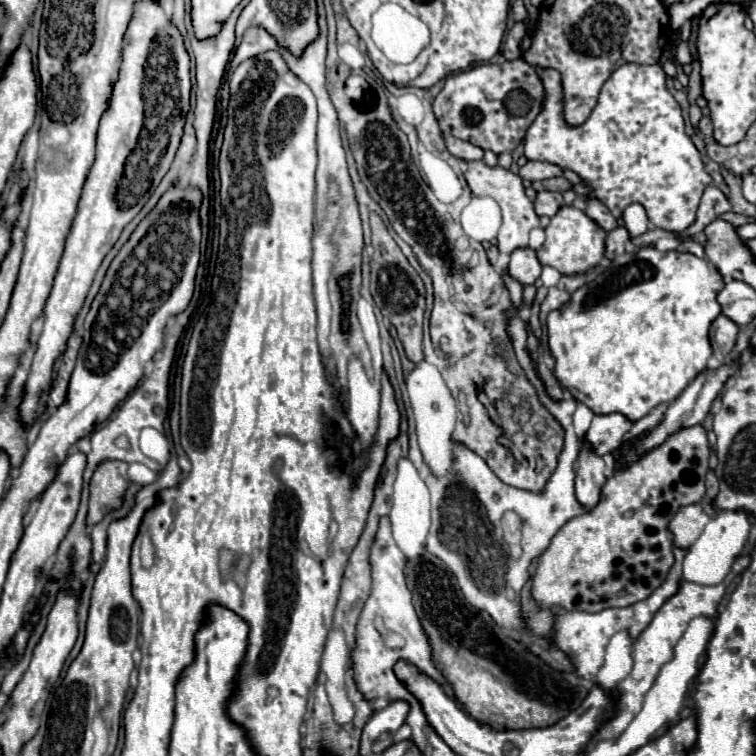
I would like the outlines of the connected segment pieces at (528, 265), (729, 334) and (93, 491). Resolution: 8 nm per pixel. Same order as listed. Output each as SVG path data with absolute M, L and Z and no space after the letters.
M532 249L514 251L514 255L510 255L508 275L514 277L522 287L534 285L534 281L540 277L540 271L542 271L542 265L536 259L536 253Z
M718 315L710 327L710 345L718 361L724 361L726 355L734 349L736 337L738 337L738 325L726 319L726 315Z
M106 459L98 463L92 479L90 479L90 501L88 501L88 515L86 523L96 525L102 517L120 505L122 495L128 487L128 465L124 461Z

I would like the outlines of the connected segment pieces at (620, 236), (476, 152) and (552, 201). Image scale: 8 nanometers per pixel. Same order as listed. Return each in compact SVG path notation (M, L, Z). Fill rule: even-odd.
M616 227L606 235L606 259L614 261L624 253L624 243L628 241L628 231L624 227Z
M446 137L446 147L448 151L458 157L458 159L464 159L464 161L474 161L474 159L482 159L484 151L468 141L462 141L462 139L456 139L456 137Z
M538 191L534 199L534 209L538 217L552 217L562 205L562 193L554 191Z

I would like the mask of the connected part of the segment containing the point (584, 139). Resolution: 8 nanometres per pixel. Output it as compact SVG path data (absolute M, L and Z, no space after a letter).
M658 63L620 65L604 83L598 103L590 113L590 119L586 119L580 127L568 127L562 119L562 82L558 71L544 69L542 83L546 89L546 105L544 111L536 117L536 121L526 131L526 139L524 139L526 159L548 161L552 165L558 165L560 169L572 169L592 191L592 195L610 209L614 217L620 217L628 205L640 203L646 209L652 225L660 229L684 231L696 221L696 211L702 193L712 183L712 179L706 173L700 153L694 147L692 139L684 133L684 119L680 113L680 105L668 93L666 73Z

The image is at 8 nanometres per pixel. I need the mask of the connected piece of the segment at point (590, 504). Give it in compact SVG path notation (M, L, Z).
M586 443L580 453L580 469L576 475L576 499L584 511L592 511L600 501L600 491L606 483L606 463L602 457L596 457Z

